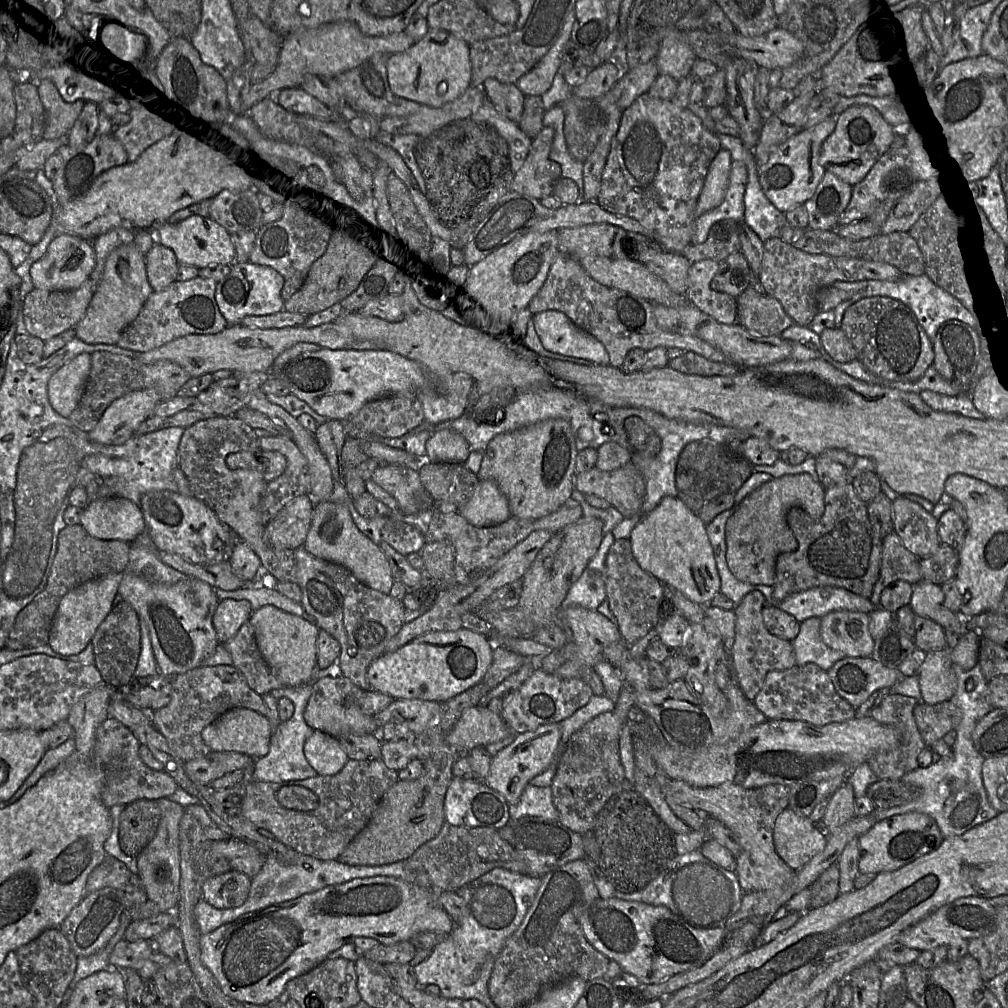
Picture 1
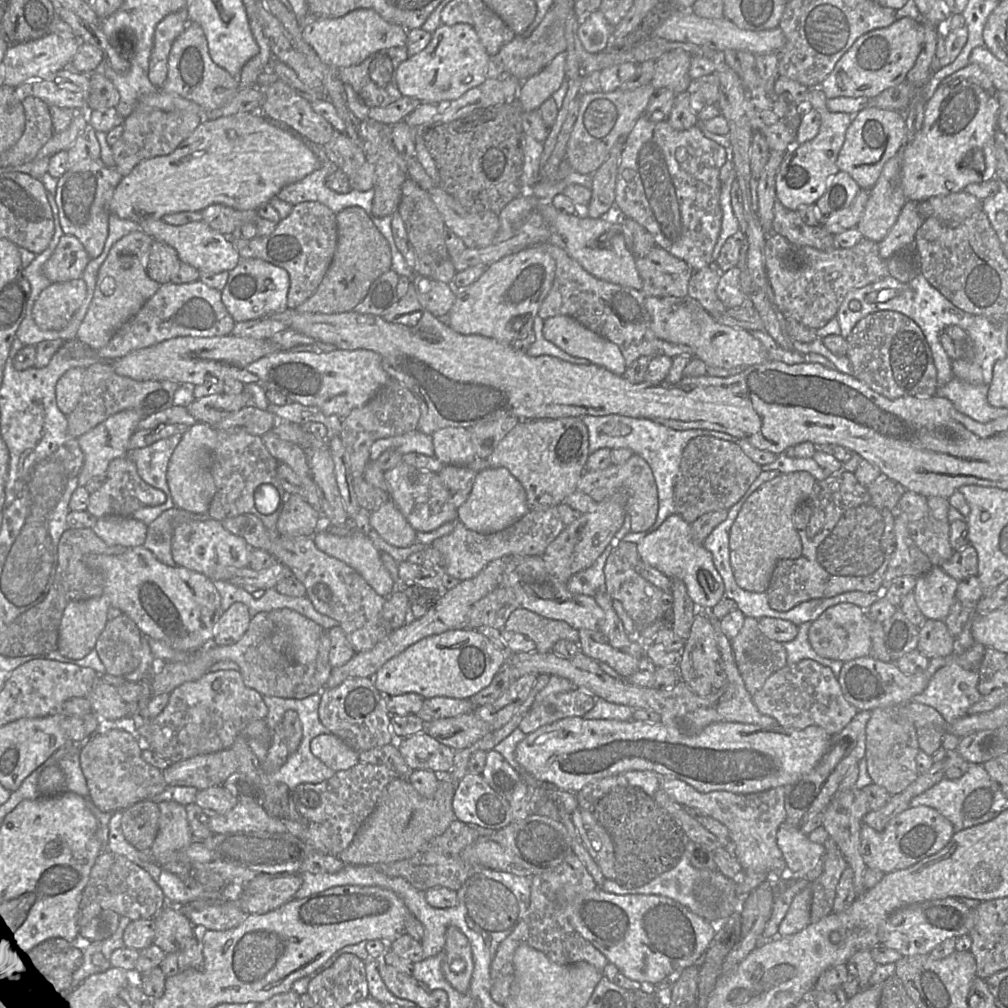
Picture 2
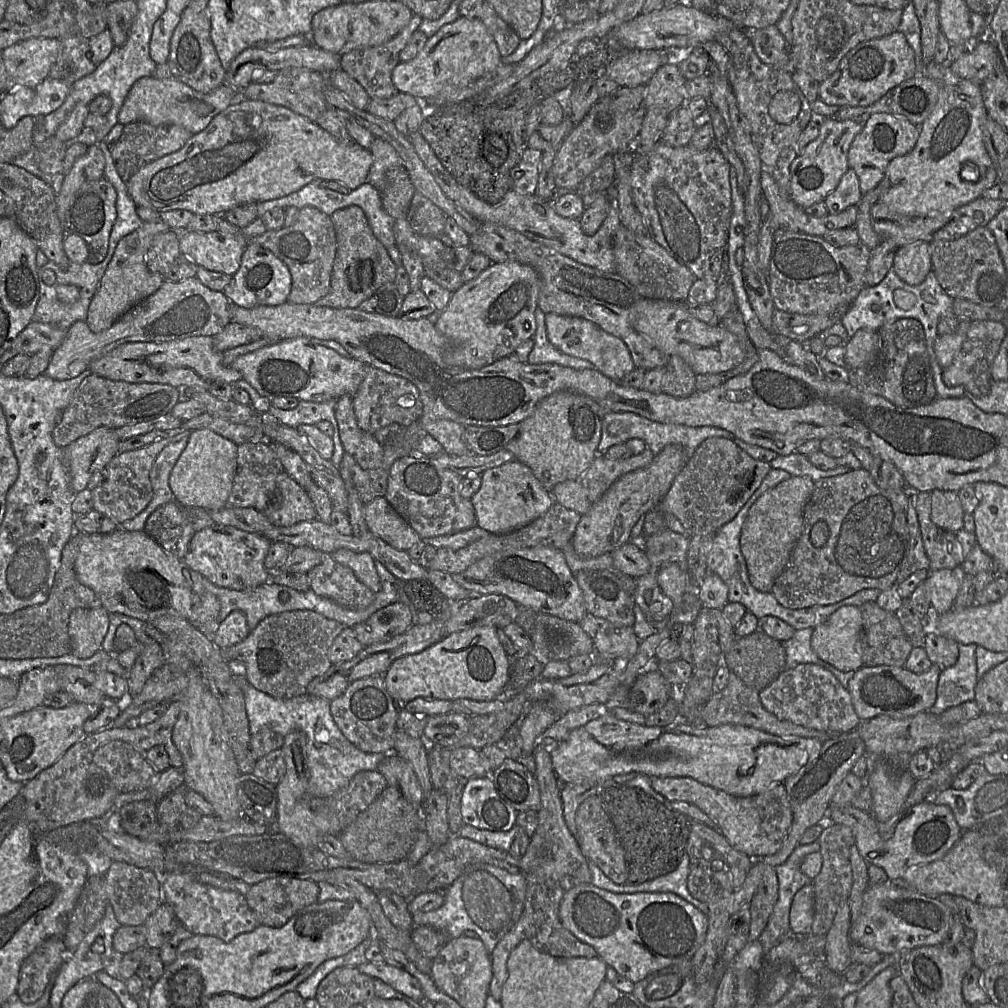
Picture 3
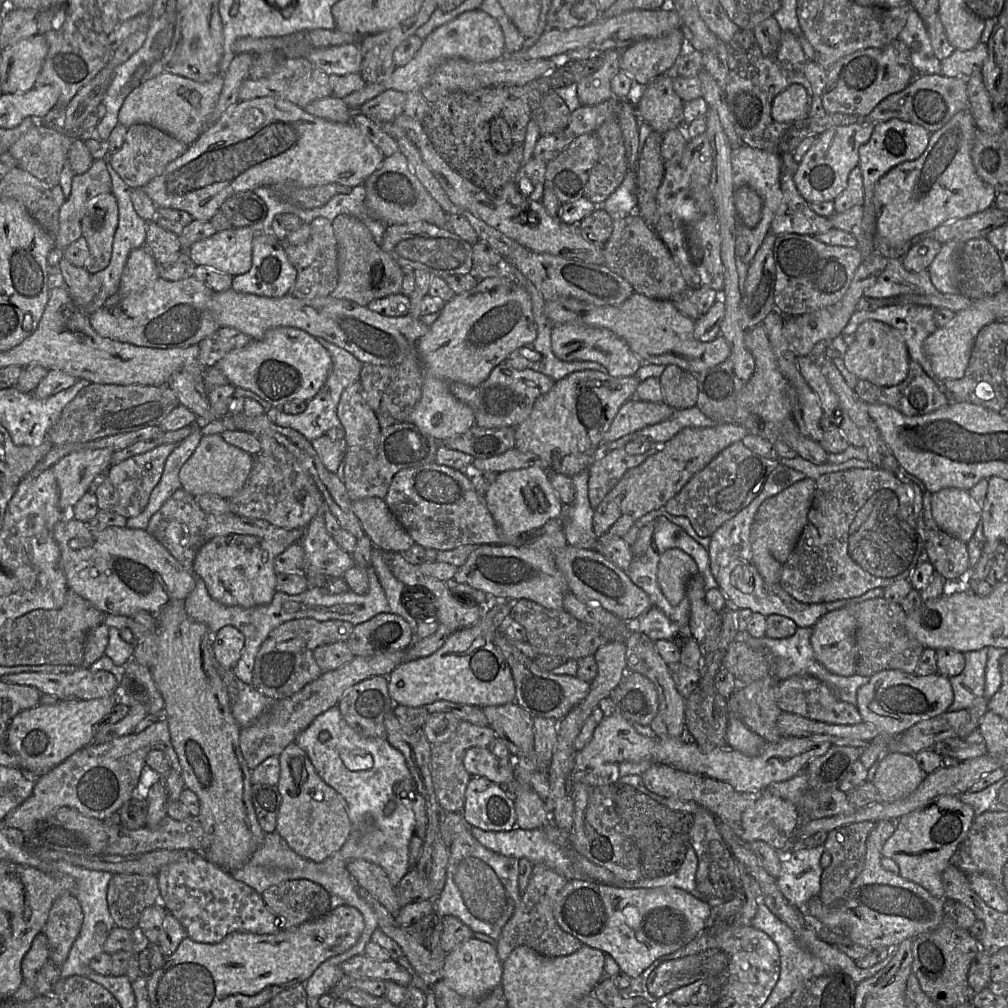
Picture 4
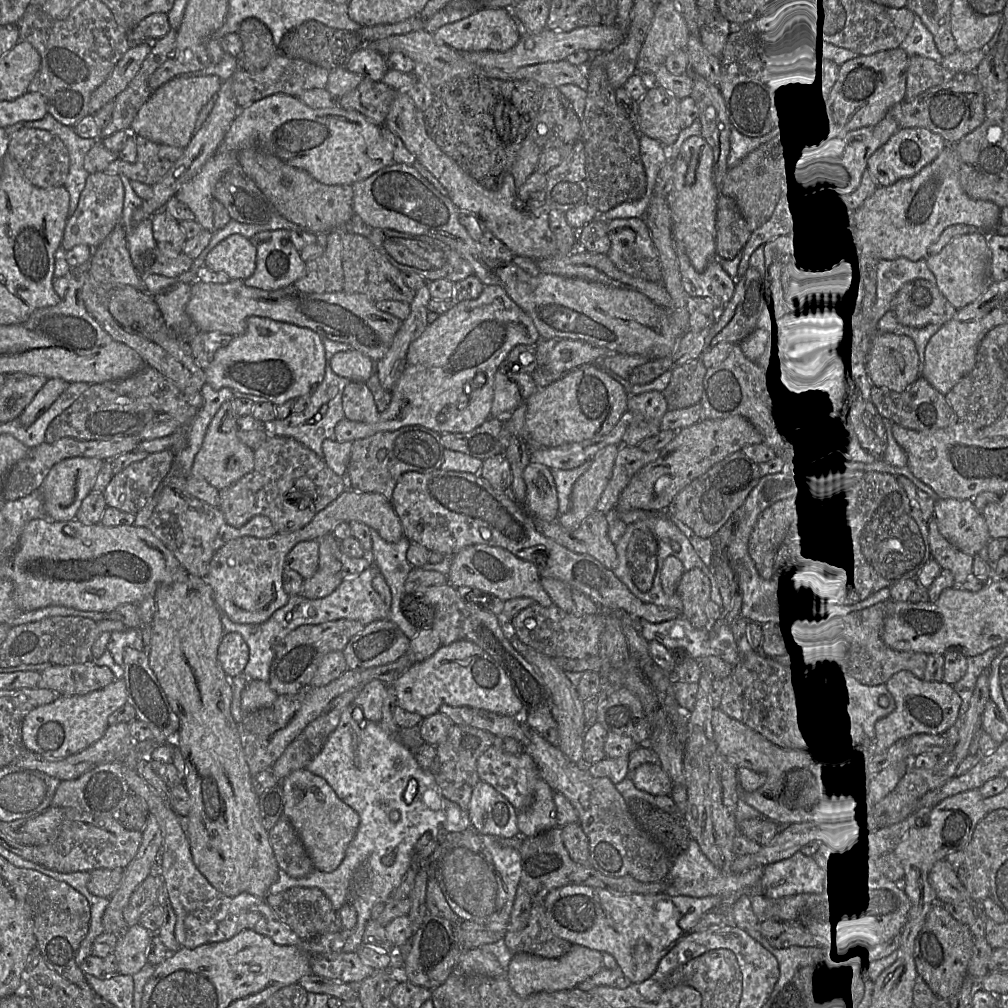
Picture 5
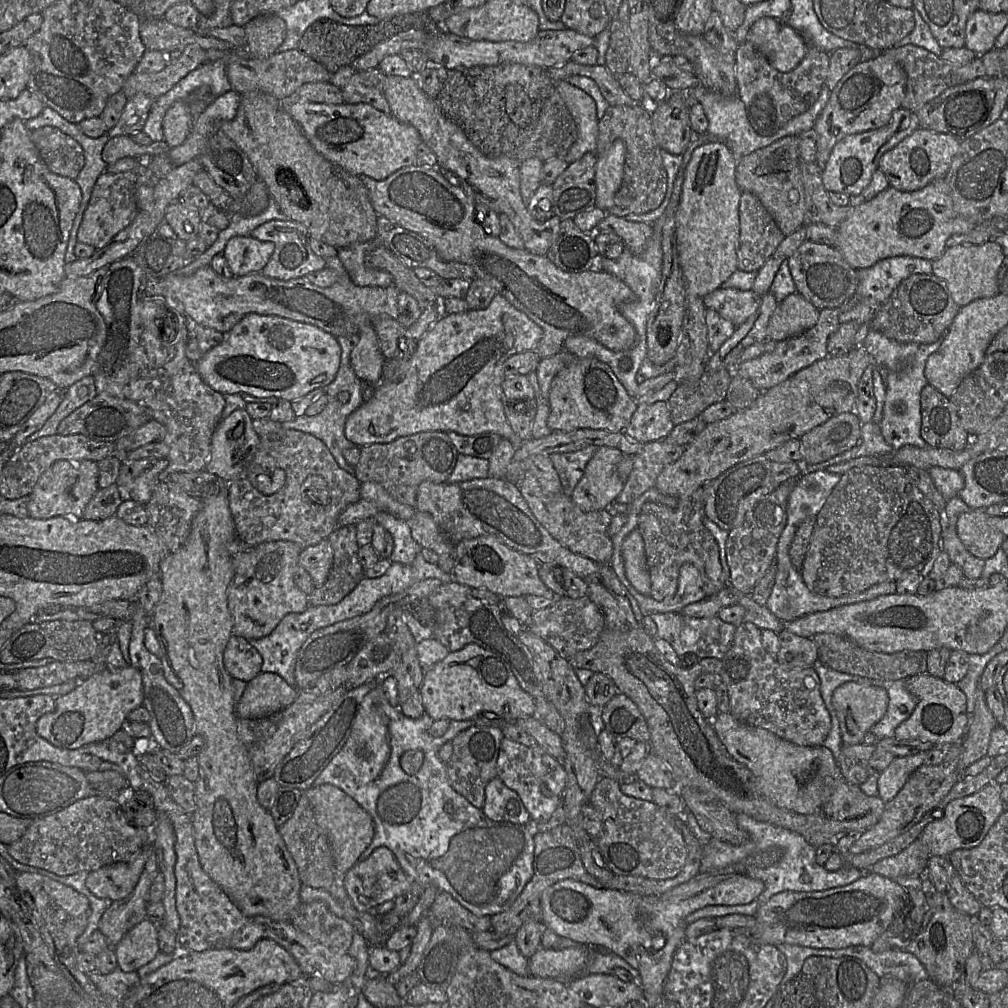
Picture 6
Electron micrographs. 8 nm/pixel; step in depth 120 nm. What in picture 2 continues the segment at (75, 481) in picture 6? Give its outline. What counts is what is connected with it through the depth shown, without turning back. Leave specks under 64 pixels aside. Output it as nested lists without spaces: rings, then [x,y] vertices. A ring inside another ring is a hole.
[[[123,410],[77,438],[84,454],[79,486],[84,487],[93,477],[105,474],[115,458],[126,455],[130,438],[142,419],[135,410]]]

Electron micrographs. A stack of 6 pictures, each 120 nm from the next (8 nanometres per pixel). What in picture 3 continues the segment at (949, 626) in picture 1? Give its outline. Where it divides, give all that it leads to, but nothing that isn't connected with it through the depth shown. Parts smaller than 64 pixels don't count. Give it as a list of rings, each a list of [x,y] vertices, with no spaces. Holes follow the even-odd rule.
[[[932,570],[923,583],[929,595],[931,612],[940,615],[953,608],[961,584],[957,570]]]

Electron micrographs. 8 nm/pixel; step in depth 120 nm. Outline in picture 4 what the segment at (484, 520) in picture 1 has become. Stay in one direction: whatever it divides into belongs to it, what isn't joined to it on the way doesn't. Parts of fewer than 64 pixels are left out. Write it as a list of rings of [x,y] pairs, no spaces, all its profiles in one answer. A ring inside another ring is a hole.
[[[540,466],[498,473],[483,497],[498,528],[508,537],[527,536],[549,520],[558,518],[562,509],[562,503],[549,482],[549,475]]]

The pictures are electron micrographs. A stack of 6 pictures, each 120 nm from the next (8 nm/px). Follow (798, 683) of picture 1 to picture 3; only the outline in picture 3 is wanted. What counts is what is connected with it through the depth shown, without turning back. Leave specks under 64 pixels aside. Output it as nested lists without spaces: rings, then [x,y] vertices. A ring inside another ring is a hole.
[[[799,664],[793,669],[784,670],[768,687],[760,691],[759,698],[765,709],[777,718],[832,735],[855,730],[861,722],[854,710],[849,691],[830,671],[816,664]]]

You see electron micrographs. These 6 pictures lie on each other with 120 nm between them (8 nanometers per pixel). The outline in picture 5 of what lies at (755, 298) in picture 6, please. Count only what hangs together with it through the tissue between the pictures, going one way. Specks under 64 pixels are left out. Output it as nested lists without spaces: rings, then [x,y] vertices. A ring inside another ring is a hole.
[[[678,247],[677,256],[685,291],[691,298],[710,298],[719,309],[732,300],[738,286],[736,267],[728,267],[724,262],[713,263],[700,273],[695,270],[682,248]]]

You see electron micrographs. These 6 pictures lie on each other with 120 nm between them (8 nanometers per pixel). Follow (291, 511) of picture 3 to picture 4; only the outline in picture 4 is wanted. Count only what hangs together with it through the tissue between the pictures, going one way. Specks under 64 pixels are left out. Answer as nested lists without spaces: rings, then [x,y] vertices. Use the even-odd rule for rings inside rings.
[[[279,444],[272,452],[254,456],[254,465],[241,491],[229,499],[231,513],[263,519],[287,529],[305,529],[315,515],[323,510],[323,496],[314,479],[297,458]]]

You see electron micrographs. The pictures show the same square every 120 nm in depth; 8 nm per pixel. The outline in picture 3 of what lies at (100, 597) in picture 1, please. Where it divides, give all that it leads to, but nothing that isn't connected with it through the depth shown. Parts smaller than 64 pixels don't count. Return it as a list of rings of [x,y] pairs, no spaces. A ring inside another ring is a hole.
[[[102,606],[77,608],[69,616],[71,654],[87,659],[100,648],[109,627],[109,612]]]

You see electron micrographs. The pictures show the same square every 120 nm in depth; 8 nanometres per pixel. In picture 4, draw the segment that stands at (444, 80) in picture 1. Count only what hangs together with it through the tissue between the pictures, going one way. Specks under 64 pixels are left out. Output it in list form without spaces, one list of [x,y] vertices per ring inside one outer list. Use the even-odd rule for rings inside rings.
[[[480,9],[468,11],[431,33],[424,40],[416,56],[405,66],[397,67],[386,81],[367,83],[363,89],[343,99],[351,109],[358,109],[387,90],[393,89],[406,94],[421,90],[428,83],[435,69],[448,59],[463,58],[473,62],[488,62],[500,59],[504,55],[505,40],[497,20]]]

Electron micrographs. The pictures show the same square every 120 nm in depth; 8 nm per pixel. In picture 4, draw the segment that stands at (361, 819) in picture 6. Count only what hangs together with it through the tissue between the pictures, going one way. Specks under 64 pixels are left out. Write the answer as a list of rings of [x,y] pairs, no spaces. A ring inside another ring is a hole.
[[[290,743],[279,755],[280,777],[277,784],[281,794],[276,831],[299,856],[313,861],[323,862],[341,849],[353,829],[344,798],[323,781],[316,772],[307,753],[296,743]]]

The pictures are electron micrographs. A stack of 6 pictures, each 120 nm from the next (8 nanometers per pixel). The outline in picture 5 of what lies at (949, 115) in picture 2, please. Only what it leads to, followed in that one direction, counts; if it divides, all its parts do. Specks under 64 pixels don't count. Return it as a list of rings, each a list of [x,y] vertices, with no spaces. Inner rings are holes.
[[[948,144],[947,147],[938,155],[938,157],[925,166],[920,172],[910,178],[898,180],[892,185],[878,187],[876,191],[864,202],[857,210],[857,230],[855,233],[856,250],[859,252],[861,261],[862,256],[872,256],[878,261],[895,260],[898,258],[907,258],[912,261],[925,259],[927,257],[928,247],[933,244],[941,233],[949,226],[956,224],[965,224],[977,227],[981,232],[993,232],[1000,224],[1000,208],[993,202],[987,200],[977,200],[969,197],[963,190],[960,183],[960,168],[958,155],[954,144]]]

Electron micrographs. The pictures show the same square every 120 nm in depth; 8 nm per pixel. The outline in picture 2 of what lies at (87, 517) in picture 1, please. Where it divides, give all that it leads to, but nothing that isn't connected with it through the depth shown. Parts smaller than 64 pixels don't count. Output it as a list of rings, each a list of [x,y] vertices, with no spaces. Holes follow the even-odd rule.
[[[105,516],[98,518],[92,530],[109,546],[133,548],[145,542],[147,526],[133,517]]]

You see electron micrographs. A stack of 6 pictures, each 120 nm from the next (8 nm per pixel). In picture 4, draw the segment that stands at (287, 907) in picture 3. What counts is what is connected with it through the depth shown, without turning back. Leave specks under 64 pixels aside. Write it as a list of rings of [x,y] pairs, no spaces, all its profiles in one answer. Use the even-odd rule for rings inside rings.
[[[295,879],[273,885],[261,894],[281,929],[295,928],[328,913],[331,895],[318,883]]]

